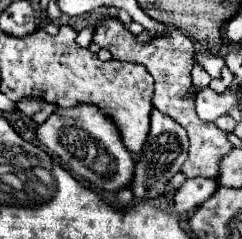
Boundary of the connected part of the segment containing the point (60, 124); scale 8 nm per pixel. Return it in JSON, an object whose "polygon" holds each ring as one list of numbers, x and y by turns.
{"polygon":[[76,104,74,108,56,108,46,122,36,126,36,136,64,168,86,180,98,192,118,192,134,180,136,162,122,142,116,122,96,104]]}

